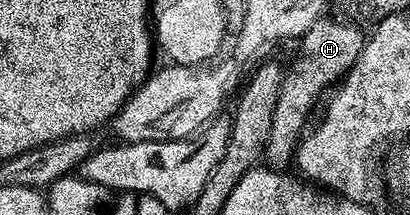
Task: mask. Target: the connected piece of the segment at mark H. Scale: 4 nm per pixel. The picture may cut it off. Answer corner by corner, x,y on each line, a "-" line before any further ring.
321,18
314,22
314,26
310,26
310,30
299,37
300,57
292,65
287,65
278,102
274,102
274,120
270,122
268,145
264,147
264,154
267,163
277,170
287,169
287,164
293,163
297,145
309,127
318,105
325,99
329,89
344,79
344,75
354,66
354,62
360,57
360,51
364,49
366,32
360,29
363,27
359,23
348,18
328,19

